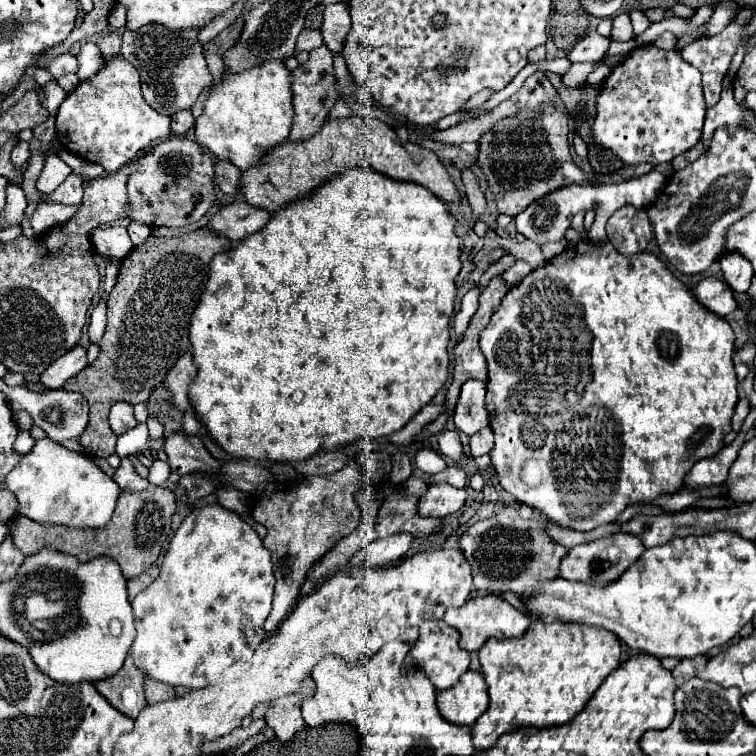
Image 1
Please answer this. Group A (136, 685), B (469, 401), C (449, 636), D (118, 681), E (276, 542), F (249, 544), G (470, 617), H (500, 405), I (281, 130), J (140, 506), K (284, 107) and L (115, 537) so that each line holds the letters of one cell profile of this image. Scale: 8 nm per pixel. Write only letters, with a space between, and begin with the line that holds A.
A D
B
C
E
F
G
H
I K
J L

